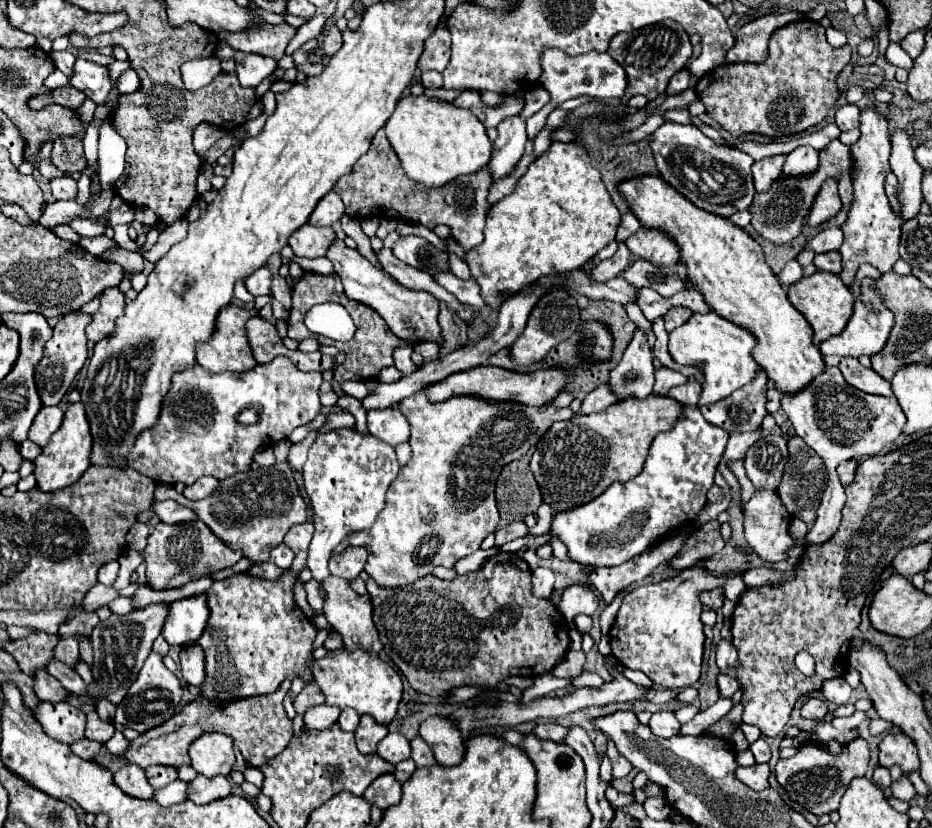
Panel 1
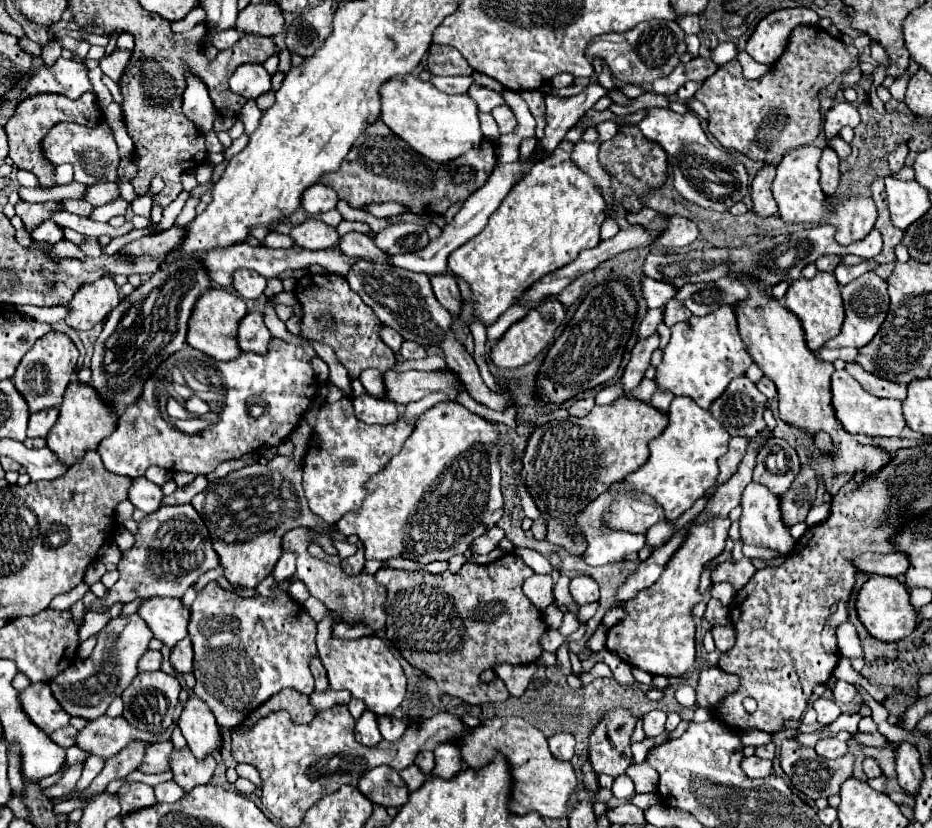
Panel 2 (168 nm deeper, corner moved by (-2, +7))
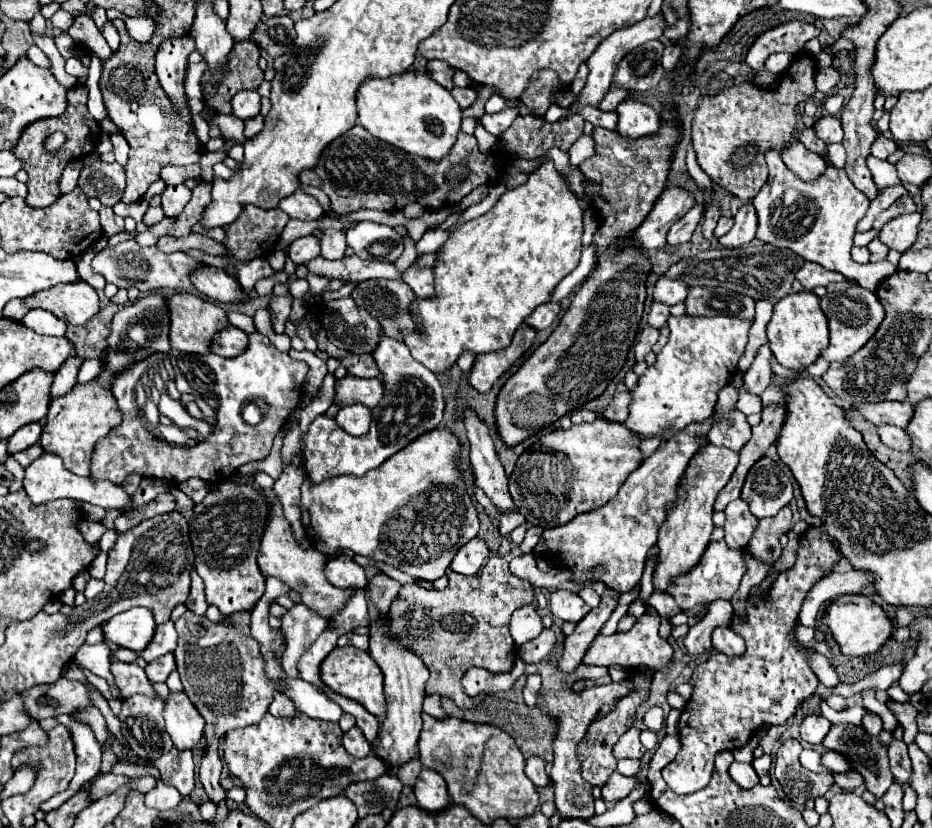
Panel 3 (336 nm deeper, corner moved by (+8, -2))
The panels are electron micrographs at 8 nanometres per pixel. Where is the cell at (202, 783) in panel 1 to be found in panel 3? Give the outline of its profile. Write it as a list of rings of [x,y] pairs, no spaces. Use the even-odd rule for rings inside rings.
[[[172,747],[166,755],[162,755],[152,763],[160,771],[164,785],[176,787],[184,797],[192,793],[194,777],[196,777],[192,751],[178,751],[176,747]]]

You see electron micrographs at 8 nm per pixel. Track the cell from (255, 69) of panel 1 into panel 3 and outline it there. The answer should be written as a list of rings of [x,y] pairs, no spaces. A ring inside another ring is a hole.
[[[238,91],[232,97],[232,111],[240,119],[248,119],[260,113],[260,95],[258,91]]]

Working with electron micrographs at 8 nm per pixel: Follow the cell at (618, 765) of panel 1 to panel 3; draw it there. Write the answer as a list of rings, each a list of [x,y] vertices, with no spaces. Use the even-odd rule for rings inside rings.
[[[632,673],[632,675],[628,677],[628,681],[634,683],[634,689],[632,689],[626,697],[622,697],[622,701],[616,705],[616,709],[612,709],[610,713],[602,715],[602,717],[596,717],[594,723],[590,725],[586,737],[578,743],[578,759],[580,759],[580,763],[582,763],[582,777],[584,777],[588,783],[596,785],[596,787],[606,785],[610,773],[616,769],[616,757],[614,757],[614,753],[612,753],[612,747],[614,747],[614,743],[620,739],[620,735],[622,735],[626,729],[632,727],[636,707],[650,697],[652,675]]]

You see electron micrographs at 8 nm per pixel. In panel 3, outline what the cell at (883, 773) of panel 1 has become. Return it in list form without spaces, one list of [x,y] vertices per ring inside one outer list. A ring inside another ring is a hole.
[[[848,771],[848,773],[842,773],[836,777],[836,783],[844,789],[844,791],[852,791],[856,787],[862,785],[862,775],[856,773],[856,771]]]

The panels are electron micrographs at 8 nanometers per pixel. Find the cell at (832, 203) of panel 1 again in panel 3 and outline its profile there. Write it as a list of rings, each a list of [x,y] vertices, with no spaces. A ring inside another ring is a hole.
[[[802,143],[784,147],[782,159],[792,173],[796,173],[802,181],[810,181],[810,183],[814,183],[818,177],[822,177],[822,173],[828,167],[822,155],[808,151]]]

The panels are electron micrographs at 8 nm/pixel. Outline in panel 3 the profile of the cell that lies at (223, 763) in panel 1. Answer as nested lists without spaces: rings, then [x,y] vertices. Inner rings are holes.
[[[170,693],[164,709],[164,721],[176,749],[186,751],[200,745],[204,735],[204,719],[184,693]]]

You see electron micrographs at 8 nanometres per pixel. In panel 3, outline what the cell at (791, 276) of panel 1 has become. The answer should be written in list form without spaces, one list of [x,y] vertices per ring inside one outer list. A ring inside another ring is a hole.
[[[716,315],[710,319],[686,319],[684,317],[670,317],[668,319],[670,337],[664,349],[656,355],[656,363],[646,369],[646,373],[638,379],[638,387],[632,391],[632,403],[630,403],[630,415],[624,421],[630,431],[640,435],[640,439],[658,435],[666,429],[684,429],[690,423],[702,423],[714,413],[714,403],[718,401],[718,391],[730,383],[738,369],[738,361],[744,353],[744,347],[748,343],[748,331],[752,327],[752,321],[728,317],[728,315]]]

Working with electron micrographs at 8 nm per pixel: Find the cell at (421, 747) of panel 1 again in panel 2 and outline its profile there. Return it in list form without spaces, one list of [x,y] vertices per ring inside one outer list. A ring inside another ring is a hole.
[[[420,752],[420,754],[416,756],[414,764],[428,776],[428,774],[432,772],[432,768],[434,768],[434,754],[432,754],[432,752]]]

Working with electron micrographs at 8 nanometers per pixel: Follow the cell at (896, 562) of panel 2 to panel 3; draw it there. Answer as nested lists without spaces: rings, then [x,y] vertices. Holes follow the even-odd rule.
[[[850,569],[846,573],[838,573],[832,571],[830,575],[826,575],[824,579],[820,579],[806,595],[802,611],[800,611],[800,623],[806,627],[814,629],[814,637],[816,641],[824,641],[824,633],[818,629],[816,625],[816,617],[820,611],[820,605],[828,599],[836,599],[844,593],[862,593],[866,587],[872,587],[872,575],[870,571],[862,571],[862,569]]]

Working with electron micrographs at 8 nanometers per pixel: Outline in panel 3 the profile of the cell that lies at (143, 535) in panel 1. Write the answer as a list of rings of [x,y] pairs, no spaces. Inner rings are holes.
[[[82,519],[82,521],[78,523],[78,529],[80,529],[80,533],[84,535],[84,539],[86,539],[88,543],[98,541],[98,539],[106,533],[106,527],[104,527],[102,523],[94,523],[94,521],[88,521],[88,519]]]

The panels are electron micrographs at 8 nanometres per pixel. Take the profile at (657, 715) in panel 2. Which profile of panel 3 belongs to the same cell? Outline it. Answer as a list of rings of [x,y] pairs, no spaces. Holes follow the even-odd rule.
[[[630,727],[614,745],[616,759],[642,759],[644,753],[646,753],[646,749],[640,743],[640,729],[638,727]]]

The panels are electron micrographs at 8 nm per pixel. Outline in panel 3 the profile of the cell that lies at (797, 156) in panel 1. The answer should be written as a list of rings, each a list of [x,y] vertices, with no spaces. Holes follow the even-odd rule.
[[[770,151],[766,155],[768,155],[768,169],[770,169],[770,175],[766,181],[768,187],[764,187],[752,199],[758,211],[756,237],[774,247],[792,249],[798,255],[802,255],[806,261],[818,263],[830,271],[838,271],[848,279],[858,279],[860,287],[868,287],[870,291],[876,291],[878,283],[890,277],[896,271],[896,267],[890,265],[888,261],[874,263],[874,265],[872,263],[860,265],[850,257],[856,225],[866,215],[870,207],[870,199],[852,185],[843,168],[829,166],[820,177],[820,181],[804,183],[784,165],[778,151]],[[788,193],[792,197],[788,201],[792,203],[784,199],[788,197]]]

